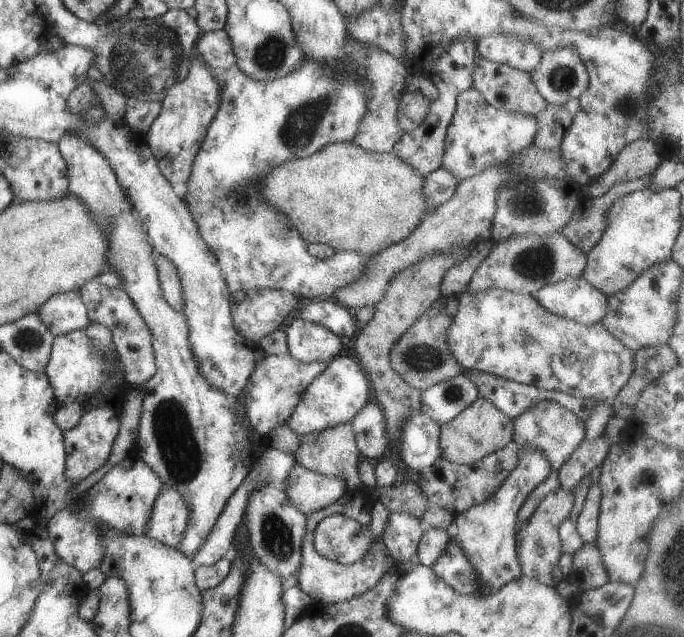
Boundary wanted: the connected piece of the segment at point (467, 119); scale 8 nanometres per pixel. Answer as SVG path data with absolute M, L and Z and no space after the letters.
M465 90L458 95L456 110L447 128L441 167L460 181L479 175L491 166L505 163L514 153L530 146L538 129L535 115L498 110L488 104L478 90Z

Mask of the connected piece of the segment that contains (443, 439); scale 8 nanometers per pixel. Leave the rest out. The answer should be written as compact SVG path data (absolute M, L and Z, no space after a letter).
M479 396L457 417L441 425L439 436L441 457L459 465L476 462L490 453L504 448L513 440L513 430L513 419L501 411L492 401Z

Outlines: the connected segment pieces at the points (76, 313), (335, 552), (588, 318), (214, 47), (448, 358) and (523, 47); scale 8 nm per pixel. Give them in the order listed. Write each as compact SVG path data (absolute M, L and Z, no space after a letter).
M75 291L51 296L37 313L54 337L84 329L91 322L85 302Z
M380 501L374 504L374 510L371 515L373 516L372 522L368 526L364 526L354 519L334 513L333 515L323 518L316 527L314 537L315 549L327 559L332 559L337 563L349 565L356 562L362 555L369 551L369 546L376 541L382 540L385 524L389 517L389 510Z
M583 276L543 286L532 296L552 314L563 316L583 325L600 323L607 313L608 296L592 286Z
M224 29L203 33L195 44L194 56L199 57L219 82L221 101L194 159L183 198L203 241L215 254L229 289L232 293L244 292L245 289L278 289L291 292L302 301L331 298L336 289L354 282L374 255L335 251L327 259L312 256L308 250L309 243L289 223L289 218L261 199L257 183L284 161L309 157L330 143L350 142L359 128L361 116L366 112L365 83L355 79L347 67L338 69L309 59L285 77L273 81L252 80L239 69L232 41Z
M457 295L441 296L428 310L395 342L390 351L392 368L412 387L424 392L439 382L460 375L462 368L450 350L447 332L459 304Z
M489 34L476 42L478 56L502 63L518 70L532 73L540 64L543 50L518 37L505 34Z

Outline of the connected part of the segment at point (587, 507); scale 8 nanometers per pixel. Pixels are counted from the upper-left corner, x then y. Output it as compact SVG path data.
M599 482L590 485L582 510L575 520L578 534L584 543L596 543L601 507L601 486Z

